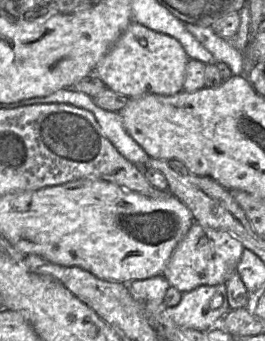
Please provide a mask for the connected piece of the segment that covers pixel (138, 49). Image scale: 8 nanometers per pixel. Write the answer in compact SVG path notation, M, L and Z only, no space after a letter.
M132 21L107 53L99 60L95 71L107 88L128 98L136 98L148 94L175 95L183 90L188 61L189 58L184 48L175 38Z

